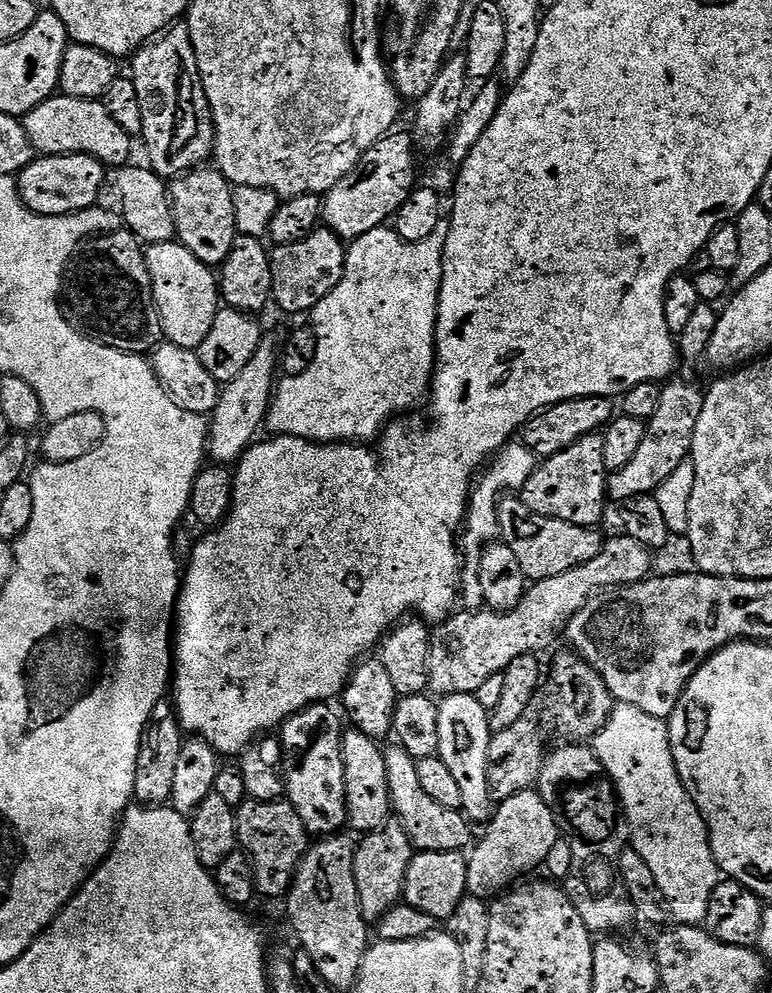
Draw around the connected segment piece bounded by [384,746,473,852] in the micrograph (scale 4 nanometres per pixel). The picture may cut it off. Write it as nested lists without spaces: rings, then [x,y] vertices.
[[[393,746],[392,749],[389,747],[384,757],[386,758],[386,774],[390,778],[392,811],[395,819],[406,830],[413,849],[421,852],[459,852],[467,849],[473,843],[473,825],[463,811],[438,806],[434,798],[426,795],[426,790],[422,790],[422,781],[418,778],[416,761],[406,749],[399,746]]]

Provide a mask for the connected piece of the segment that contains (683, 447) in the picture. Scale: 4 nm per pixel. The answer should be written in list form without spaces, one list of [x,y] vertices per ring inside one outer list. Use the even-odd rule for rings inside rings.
[[[692,372],[679,373],[680,380],[672,378],[660,389],[660,405],[646,424],[646,435],[638,446],[638,454],[622,466],[622,470],[608,477],[608,500],[627,502],[655,493],[685,461],[691,457],[694,442],[694,426],[698,426],[698,414],[702,414],[705,389],[700,388]]]

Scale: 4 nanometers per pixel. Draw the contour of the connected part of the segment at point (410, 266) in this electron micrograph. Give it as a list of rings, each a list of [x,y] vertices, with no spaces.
[[[385,226],[370,230],[370,234],[362,234],[347,245],[348,257],[342,274],[342,282],[318,302],[318,306],[310,313],[310,327],[318,337],[318,354],[314,354],[314,362],[302,374],[284,376],[275,385],[272,402],[268,406],[266,428],[272,436],[293,436],[303,440],[313,440],[315,444],[335,444],[337,442],[372,442],[388,427],[393,418],[408,414],[420,399],[429,395],[432,386],[432,372],[436,369],[436,319],[438,318],[438,302],[440,301],[440,283],[442,282],[442,258],[446,246],[447,231],[441,230],[430,234],[426,242],[411,244],[397,234],[395,227]]]

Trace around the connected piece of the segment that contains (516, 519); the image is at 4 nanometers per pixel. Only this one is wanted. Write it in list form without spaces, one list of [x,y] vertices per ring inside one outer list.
[[[505,498],[500,502],[499,539],[514,550],[522,566],[522,574],[532,582],[554,578],[554,574],[566,574],[566,570],[574,570],[574,566],[590,562],[590,558],[597,556],[604,545],[605,537],[598,533],[596,528],[583,528],[565,520],[555,520],[552,516],[535,515],[528,511],[520,498]]]

